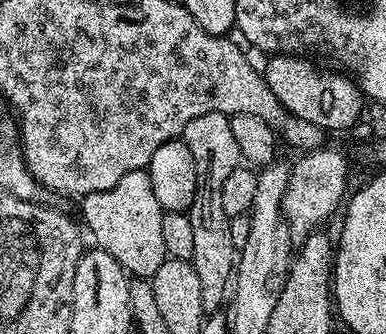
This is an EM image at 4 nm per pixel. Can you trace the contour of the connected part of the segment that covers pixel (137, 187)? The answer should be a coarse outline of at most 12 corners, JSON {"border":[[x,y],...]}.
{"border":[[146,170],[81,202],[84,230],[127,275],[164,264],[164,211]]}

